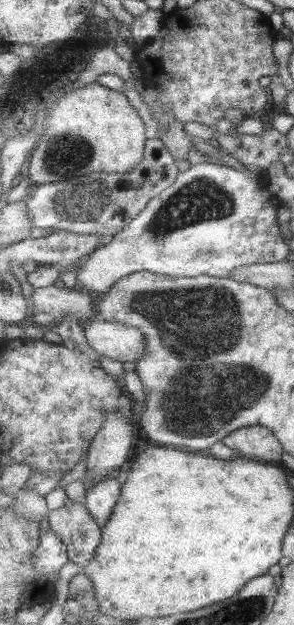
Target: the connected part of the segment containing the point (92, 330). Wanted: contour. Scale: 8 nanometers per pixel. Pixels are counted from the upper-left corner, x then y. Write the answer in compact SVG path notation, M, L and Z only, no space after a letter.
M99 319L83 328L90 348L111 360L136 365L147 354L145 335L135 327Z

